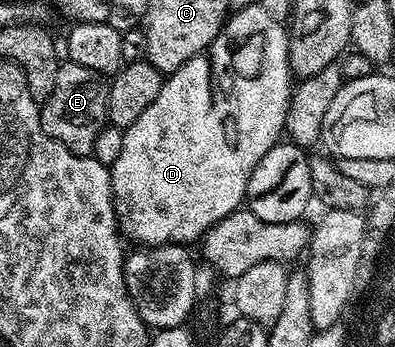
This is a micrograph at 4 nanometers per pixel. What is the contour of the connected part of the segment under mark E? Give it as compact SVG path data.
M59 63L56 74L56 90L41 105L42 129L56 142L60 142L72 154L88 156L93 153L96 138L107 127L106 89L107 81L99 72L88 70L88 66Z

